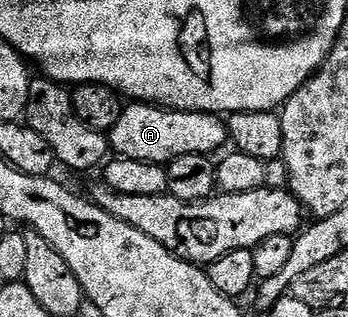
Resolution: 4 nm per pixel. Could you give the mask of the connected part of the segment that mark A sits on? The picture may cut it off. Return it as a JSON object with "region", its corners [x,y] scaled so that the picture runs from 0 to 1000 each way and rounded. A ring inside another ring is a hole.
{"region":[[[420,325],[368,328],[348,375],[313,410],[316,467],[339,492],[471,527],[514,492],[626,486],[626,470],[655,445],[652,388],[638,366],[546,344],[460,344]]]}

